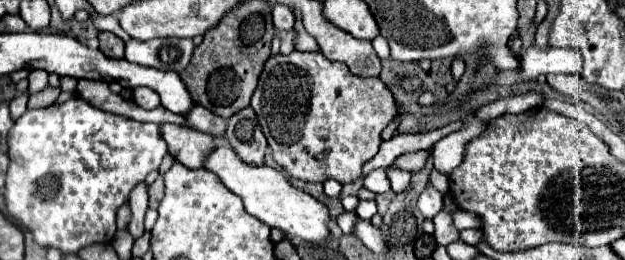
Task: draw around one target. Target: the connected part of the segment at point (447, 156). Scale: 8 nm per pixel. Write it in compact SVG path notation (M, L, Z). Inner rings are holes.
M469 115L473 121L455 131L455 133L449 133L445 135L441 141L437 141L433 145L433 159L435 159L435 169L443 175L449 175L457 165L461 165L463 161L463 153L465 153L465 145L479 137L483 131L485 131L486 125L477 121L473 115Z

